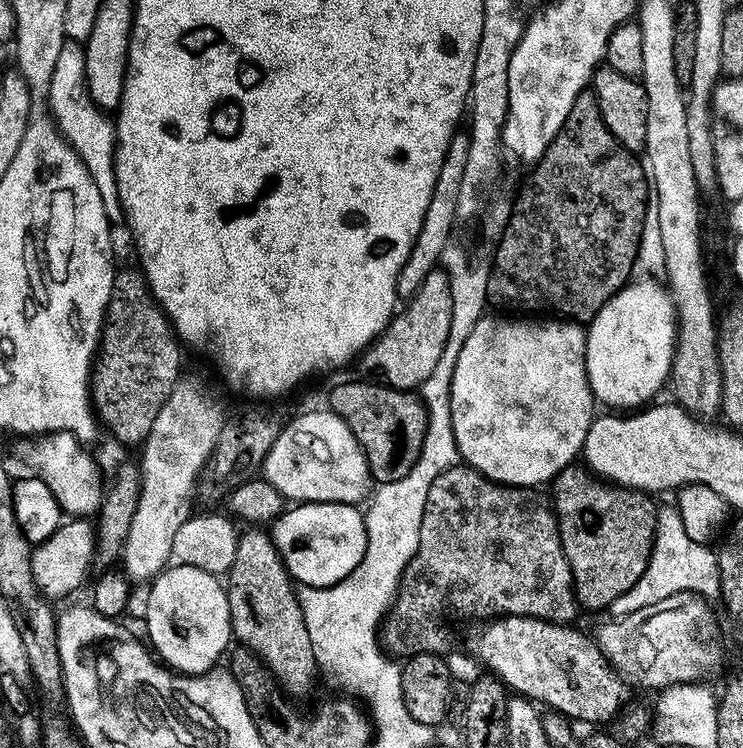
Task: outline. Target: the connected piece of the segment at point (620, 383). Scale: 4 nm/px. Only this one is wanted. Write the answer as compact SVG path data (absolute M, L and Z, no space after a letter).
M640 280L637 284L625 284L605 302L602 310L598 310L598 314L587 325L586 331L586 374L592 395L599 403L601 400L602 403L609 404L612 407L609 409L612 410L636 410L647 405L653 399L651 396L663 384L665 387L672 371L672 355L676 353L676 308L663 283Z

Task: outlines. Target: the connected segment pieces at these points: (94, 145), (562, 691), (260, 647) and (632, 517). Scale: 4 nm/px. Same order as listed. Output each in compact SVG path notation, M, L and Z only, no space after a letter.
M65 39L62 50L58 53L58 62L54 62L54 73L51 78L50 86L48 87L48 94L46 103L50 110L48 110L51 119L56 121L56 125L64 138L72 146L77 154L82 158L83 164L86 166L91 178L95 182L96 188L100 196L102 196L103 209L109 221L116 222L123 219L123 208L120 199L118 198L118 188L116 180L116 130L115 123L107 116L93 100L90 98L88 84L85 82L86 62L84 61L83 47L77 41Z
M501 616L485 623L481 632L476 632L468 640L468 648L485 664L487 671L495 676L505 689L514 691L537 705L547 706L551 711L560 712L572 722L585 720L592 726L600 726L603 720L619 717L624 703L628 700L630 688L622 681L615 669L604 659L591 639L575 632L568 624L551 624L549 620L535 620L529 616Z
M252 526L249 532L241 531L236 542L234 562L226 574L226 591L230 618L232 619L232 635L249 652L253 652L269 670L277 684L284 689L289 697L304 696L316 684L318 665L314 646L310 642L310 634L306 630L304 615L300 609L300 599L294 581L288 574L284 559L278 554L276 543L267 531L259 532L259 527Z
M569 466L563 468L556 476L554 483L551 485L552 496L550 495L550 503L556 514L556 525L560 528L560 541L562 542L562 550L568 559L568 565L572 571L572 583L576 589L576 602L581 609L589 608L590 611L596 612L599 608L608 610L611 604L619 595L626 594L631 590L634 582L638 578L642 578L642 574L648 565L648 553L652 551L652 540L656 537L656 513L657 505L647 504L645 493L621 488L619 486L609 486L605 481L589 474L583 467Z

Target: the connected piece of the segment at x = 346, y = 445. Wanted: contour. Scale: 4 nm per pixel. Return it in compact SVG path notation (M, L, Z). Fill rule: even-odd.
M323 411L302 412L285 423L264 459L263 479L288 502L359 505L374 484L364 451L342 418Z

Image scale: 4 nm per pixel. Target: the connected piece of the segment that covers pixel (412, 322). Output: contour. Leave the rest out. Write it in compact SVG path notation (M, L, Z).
M437 270L426 274L412 299L393 315L383 332L360 353L359 375L373 384L381 384L383 388L397 388L403 392L419 389L426 378L430 378L434 366L438 366L442 350L446 350L451 321L452 295L448 273Z

